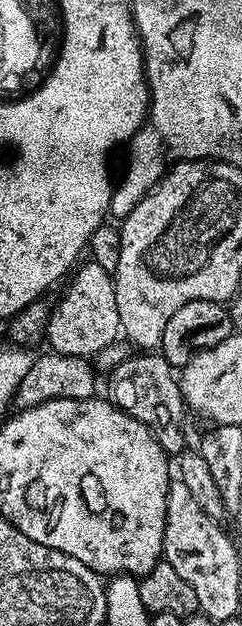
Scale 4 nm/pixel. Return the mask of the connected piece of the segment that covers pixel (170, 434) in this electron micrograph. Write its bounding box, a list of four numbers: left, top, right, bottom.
[106,352,187,456]

